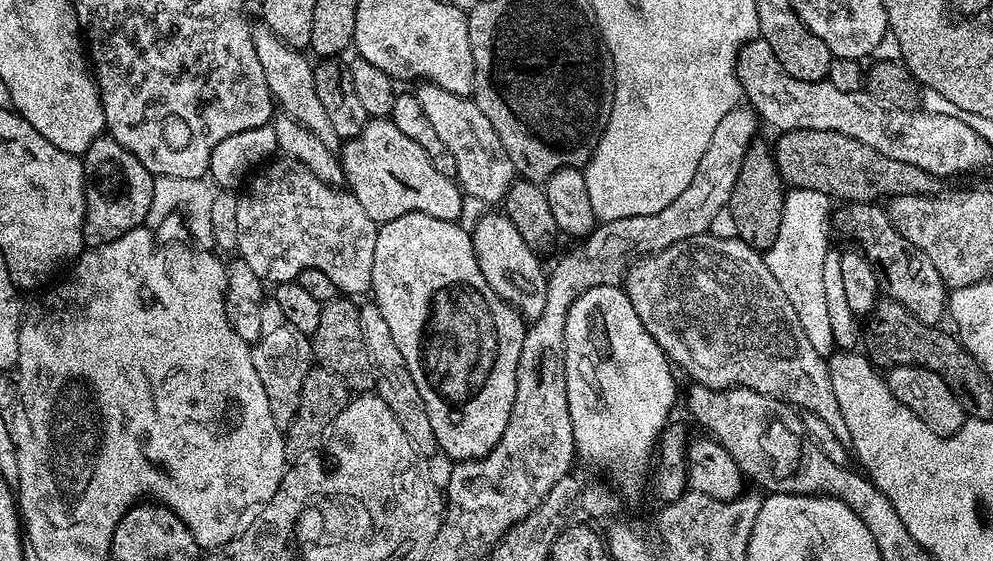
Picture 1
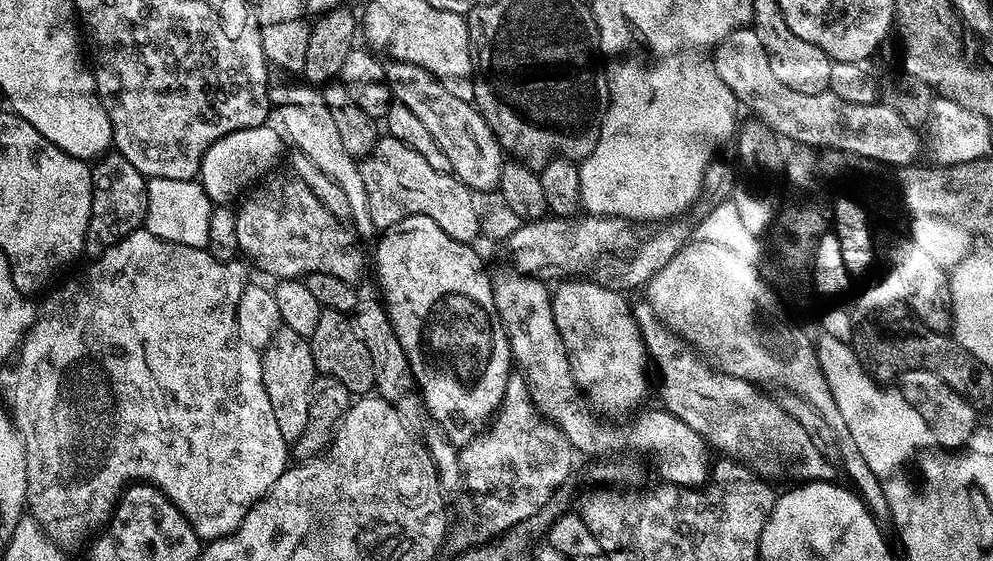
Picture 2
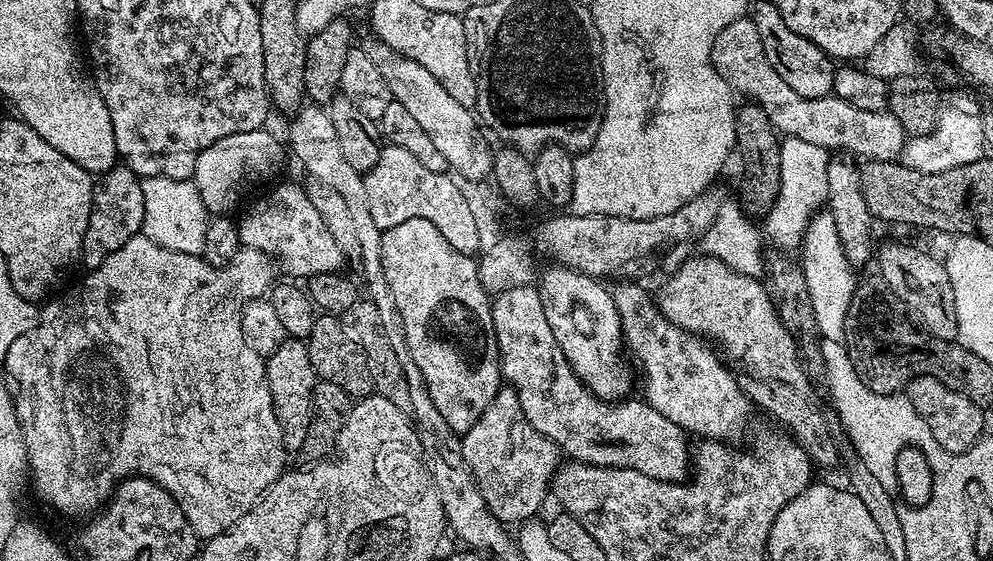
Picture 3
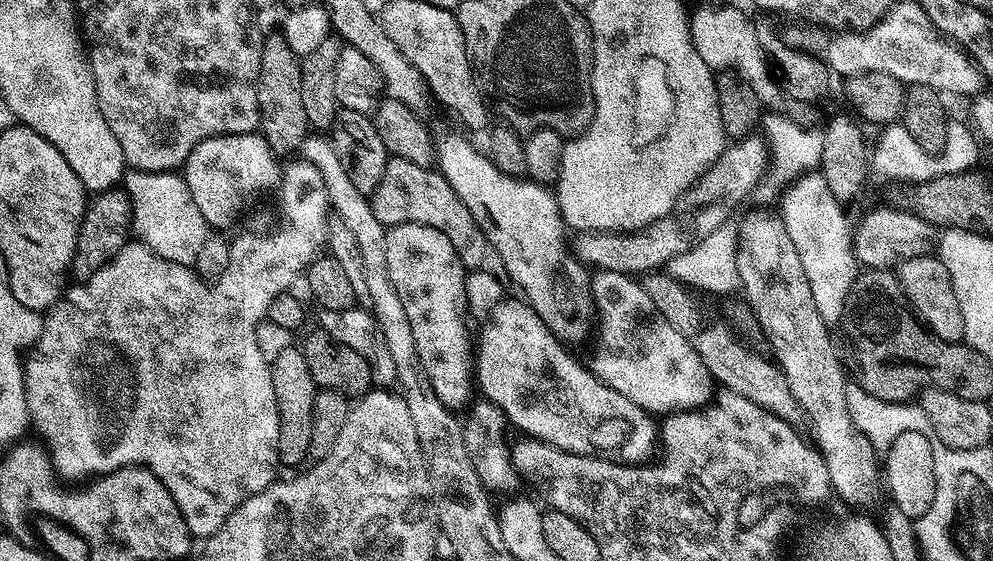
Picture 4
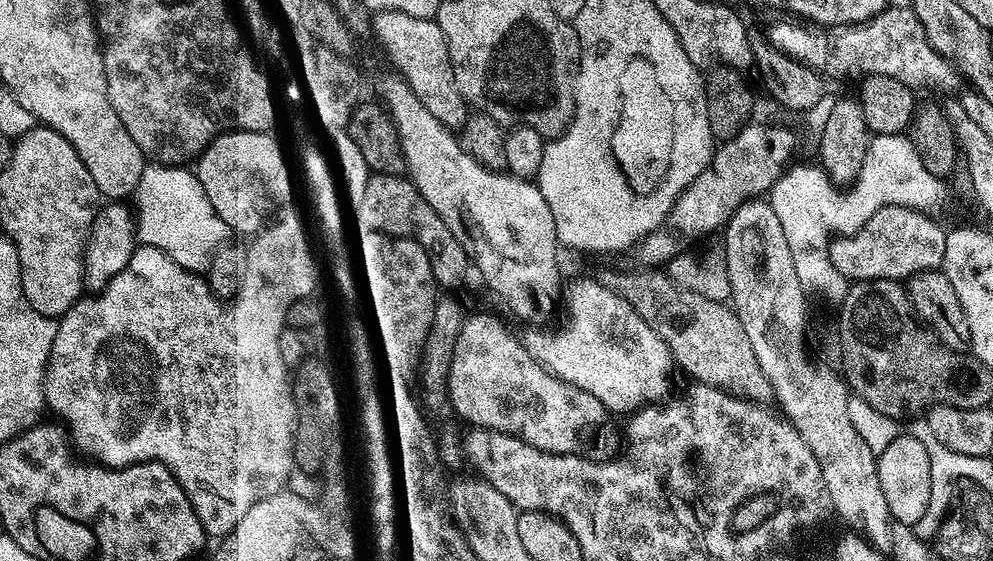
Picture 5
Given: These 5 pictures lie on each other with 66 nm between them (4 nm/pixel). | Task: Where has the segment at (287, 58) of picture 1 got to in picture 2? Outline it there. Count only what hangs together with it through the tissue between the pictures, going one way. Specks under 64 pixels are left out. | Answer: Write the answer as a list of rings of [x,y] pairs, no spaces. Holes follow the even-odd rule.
[[[307,82],[300,84],[276,84],[270,88],[270,100],[273,105],[280,107],[275,123],[279,131],[291,142],[291,145],[308,156],[318,168],[342,186],[343,193],[346,194],[347,201],[350,202],[350,220],[359,232],[373,231],[370,210],[368,209],[368,199],[366,198],[366,184],[362,182],[362,174],[357,157],[352,156],[346,150],[346,145],[342,143],[342,137],[338,134],[338,129],[334,123],[334,117],[330,115],[330,110],[326,107],[323,91],[319,87]]]

